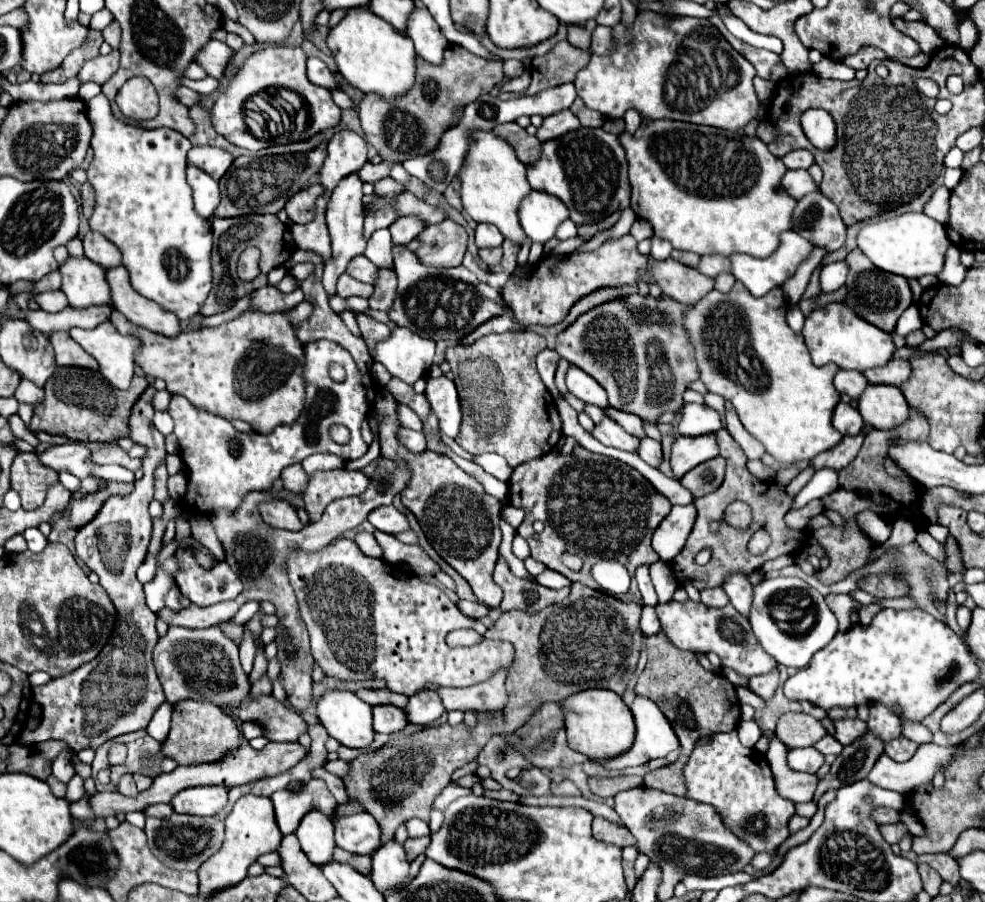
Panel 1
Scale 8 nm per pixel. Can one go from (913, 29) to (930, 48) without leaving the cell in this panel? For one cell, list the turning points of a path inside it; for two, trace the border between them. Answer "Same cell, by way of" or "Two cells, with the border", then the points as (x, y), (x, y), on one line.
Same cell, by way of (924, 35)

